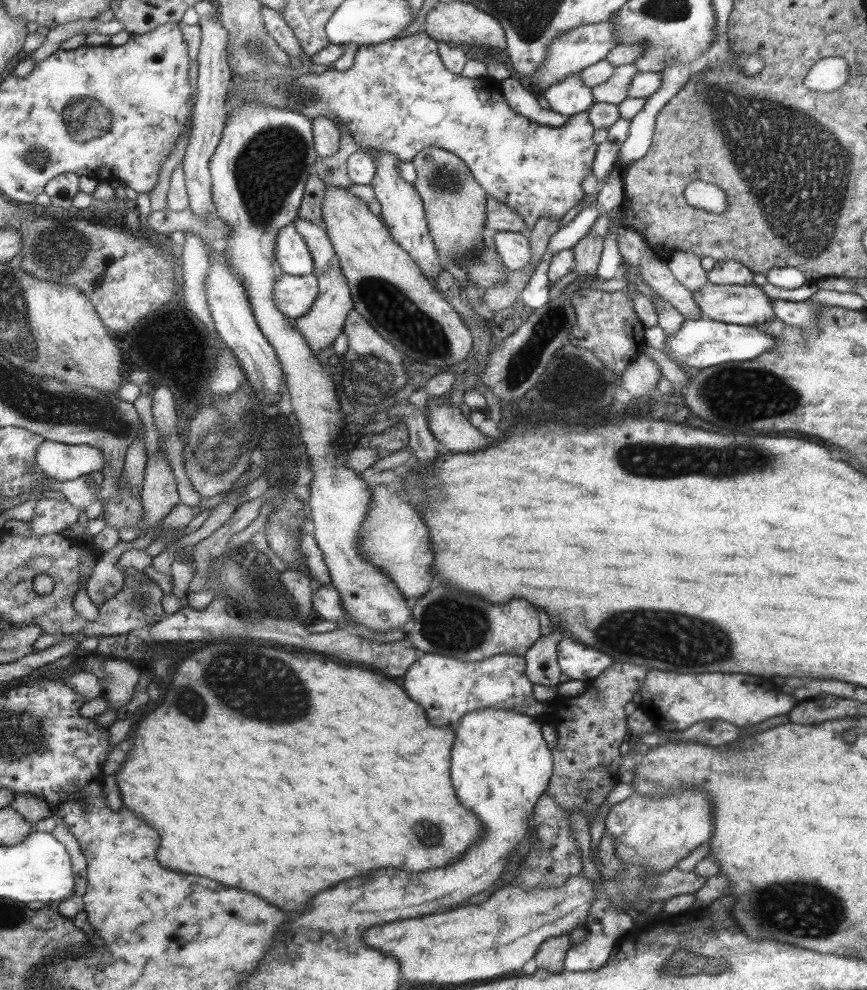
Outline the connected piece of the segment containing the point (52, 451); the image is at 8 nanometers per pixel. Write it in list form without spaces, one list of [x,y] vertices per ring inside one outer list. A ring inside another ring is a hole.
[[[46,440],[38,446],[38,463],[48,477],[66,482],[106,468],[106,453],[92,445],[70,445]]]

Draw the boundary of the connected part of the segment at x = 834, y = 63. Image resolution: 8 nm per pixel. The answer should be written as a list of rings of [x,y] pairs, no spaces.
[[[840,56],[830,57],[805,79],[806,86],[820,92],[834,91],[842,87],[850,77],[847,63]]]

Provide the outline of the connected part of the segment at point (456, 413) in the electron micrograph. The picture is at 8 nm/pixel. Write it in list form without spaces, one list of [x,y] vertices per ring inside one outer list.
[[[434,397],[428,399],[429,410],[427,411],[427,420],[430,431],[433,432],[435,438],[440,440],[446,448],[454,452],[478,452],[478,450],[484,450],[488,444],[490,444],[492,438],[485,436],[477,429],[466,416],[466,410],[464,407],[456,408],[450,402],[451,398],[448,398],[445,404],[439,406],[433,406]]]

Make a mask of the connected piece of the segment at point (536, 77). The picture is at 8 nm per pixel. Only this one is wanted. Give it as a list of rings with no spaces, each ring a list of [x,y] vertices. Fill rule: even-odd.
[[[612,20],[591,25],[580,25],[576,29],[560,33],[558,37],[554,37],[546,61],[542,61],[540,70],[533,74],[533,78],[529,80],[527,85],[537,94],[542,93],[549,86],[554,86],[556,82],[564,81],[573,73],[580,73],[595,62],[606,58],[618,45],[620,44],[618,44],[617,35],[614,34],[614,22]]]

